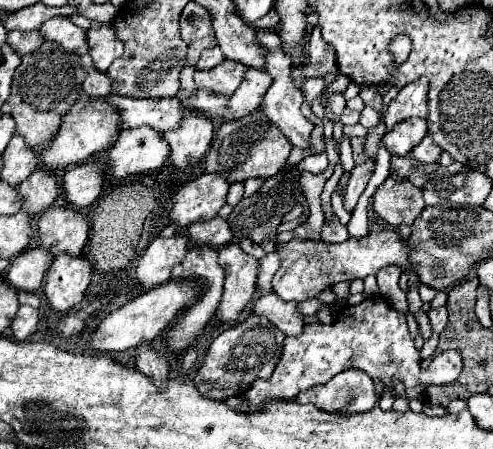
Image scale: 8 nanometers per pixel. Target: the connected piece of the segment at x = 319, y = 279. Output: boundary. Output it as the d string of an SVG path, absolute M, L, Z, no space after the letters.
M394 230L370 232L364 238L348 238L342 244L326 244L322 240L312 242L312 240L294 238L294 240L282 244L278 248L278 254L280 254L282 262L280 262L278 272L274 274L272 286L274 286L274 292L282 300L294 300L294 302L314 298L336 282L354 280L354 278L364 280L366 276L376 274L378 270L382 270L386 266L398 266L402 270L416 272L414 264L410 262L408 242L402 240Z

